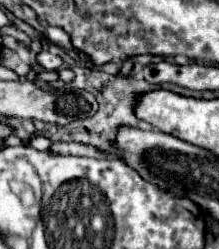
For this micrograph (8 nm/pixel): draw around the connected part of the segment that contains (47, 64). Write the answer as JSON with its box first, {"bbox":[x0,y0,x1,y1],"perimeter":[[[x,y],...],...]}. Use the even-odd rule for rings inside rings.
{"bbox":[37,50,63,70],"perimeter":[[[41,50],[41,52],[37,54],[37,64],[39,64],[41,68],[45,68],[45,70],[57,70],[59,66],[63,66],[63,60],[61,60],[59,56],[51,54],[51,52]]]}

